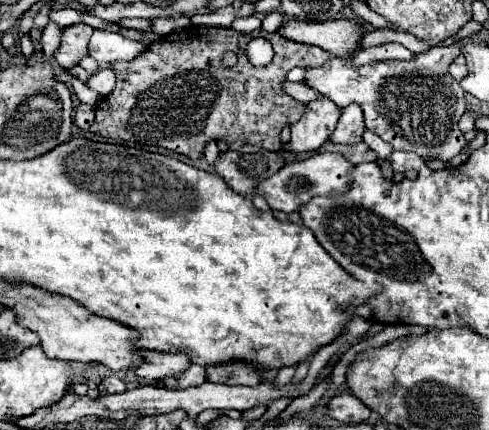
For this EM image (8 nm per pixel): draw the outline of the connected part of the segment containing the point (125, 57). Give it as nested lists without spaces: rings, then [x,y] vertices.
[[[95,31],[89,45],[89,55],[95,57],[99,63],[113,63],[113,61],[131,61],[145,51],[141,41],[131,41],[121,33],[109,31]]]

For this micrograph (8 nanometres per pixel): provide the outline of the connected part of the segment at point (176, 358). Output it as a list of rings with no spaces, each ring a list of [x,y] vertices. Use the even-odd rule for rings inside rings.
[[[141,351],[145,363],[135,369],[143,379],[163,381],[167,377],[181,377],[189,365],[193,365],[187,353],[161,353],[161,351]]]

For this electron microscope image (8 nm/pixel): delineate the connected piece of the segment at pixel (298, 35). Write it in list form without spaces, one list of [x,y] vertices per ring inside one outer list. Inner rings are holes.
[[[291,19],[279,29],[279,33],[291,41],[317,45],[333,55],[343,57],[357,51],[357,43],[363,29],[357,25],[357,21],[349,19],[325,21],[325,23],[307,23]]]

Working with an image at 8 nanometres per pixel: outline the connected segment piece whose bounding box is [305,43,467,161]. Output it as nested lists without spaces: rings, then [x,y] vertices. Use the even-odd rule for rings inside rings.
[[[437,45],[413,61],[375,61],[363,67],[349,67],[341,59],[331,59],[317,69],[307,69],[305,81],[329,97],[335,105],[357,103],[365,113],[365,125],[393,149],[411,151],[425,161],[449,161],[465,147],[465,137],[457,123],[465,109],[465,93],[447,73],[447,67],[461,55],[461,45]]]

